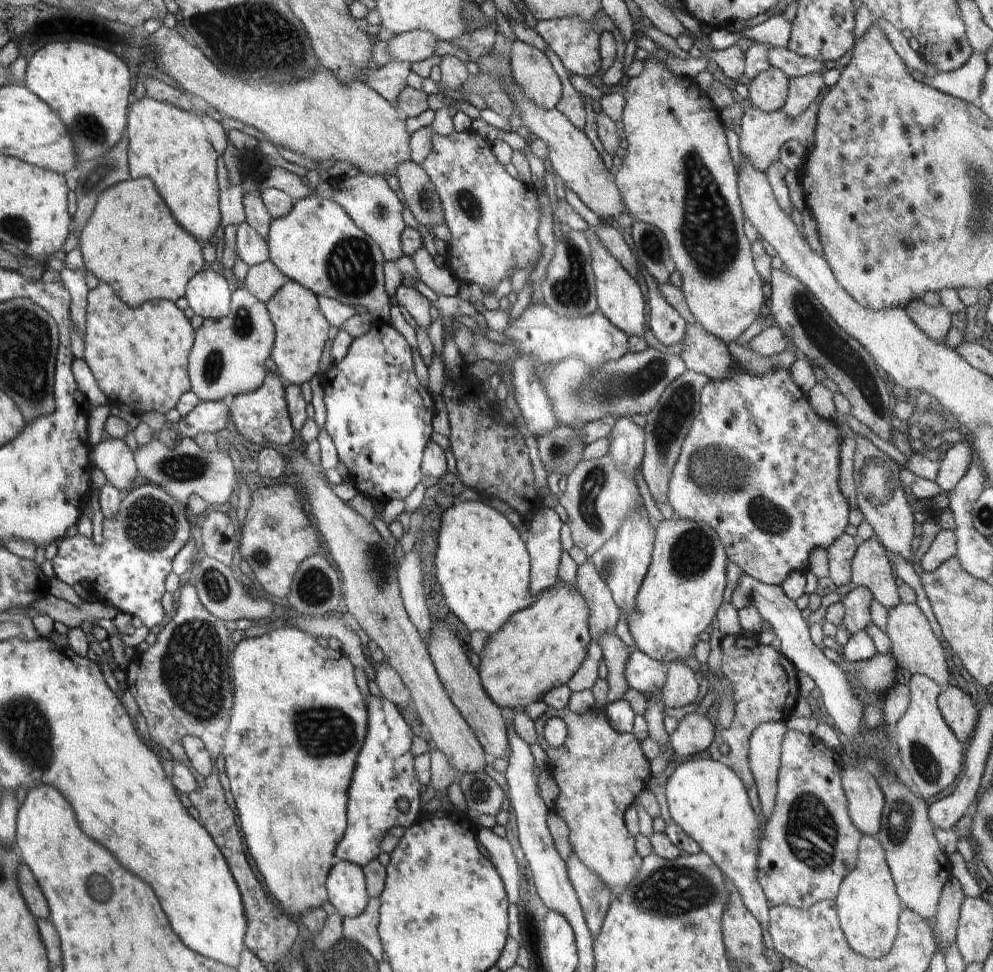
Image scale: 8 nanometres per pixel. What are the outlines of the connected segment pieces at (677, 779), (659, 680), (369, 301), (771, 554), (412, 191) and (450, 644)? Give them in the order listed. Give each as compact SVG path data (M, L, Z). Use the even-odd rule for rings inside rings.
M713 759L685 760L668 778L666 798L674 823L710 856L716 868L738 888L742 904L767 935L770 907L757 874L759 842L763 834L742 780L730 768Z
M632 649L624 676L629 688L643 694L648 692L661 692L662 686L666 684L666 665L646 656L644 652Z
M315 195L294 202L293 208L286 216L272 220L266 242L269 260L289 280L302 284L316 297L326 296L348 307L363 306L373 320L382 320L391 325L389 311L392 305L385 290L385 261L380 246L360 230L336 202Z
M737 364L737 367L739 369L734 370L728 378L710 380L702 388L698 416L692 422L692 427L684 438L678 461L672 468L672 475L668 482L668 503L680 518L702 520L702 523L707 523L718 534L718 538L726 550L726 556L736 566L739 566L745 574L766 585L780 585L794 570L806 572L812 548L827 550L828 546L838 539L838 536L845 533L844 529L849 525L849 506L838 487L840 444L842 438L849 431L847 428L843 429L845 424L838 416L832 421L824 420L818 416L786 368L778 366L778 368L772 368L768 374L754 376L754 374L749 374L742 364L740 366Z
M413 161L402 162L396 168L405 207L410 209L418 223L430 229L445 222L439 196L428 174Z
M436 617L431 619L432 628L430 628L430 636L428 636L426 646L446 695L468 727L474 732L474 736L488 757L490 759L505 758L510 750L510 740L508 740L508 730L506 730L506 712L496 706L486 695L478 671L474 669L464 654L458 638L450 631L450 628L446 628L446 624L441 619Z

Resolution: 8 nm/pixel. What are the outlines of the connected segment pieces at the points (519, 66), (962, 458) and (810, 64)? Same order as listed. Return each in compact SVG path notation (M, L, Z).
M516 41L508 61L512 66L514 82L522 86L524 94L534 100L534 104L545 110L557 108L562 84L545 52Z
M968 441L955 442L946 450L935 482L942 490L953 490L969 470L970 461L975 461L975 456Z
M773 48L768 50L768 60L771 67L778 68L786 74L789 79L818 74L822 70L822 62L814 58L804 58L794 54L787 48Z

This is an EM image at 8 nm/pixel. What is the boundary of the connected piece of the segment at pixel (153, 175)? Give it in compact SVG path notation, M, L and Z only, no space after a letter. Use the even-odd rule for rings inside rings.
M144 97L128 106L125 136L132 179L150 178L168 204L174 220L196 240L209 243L222 221L216 168L219 155L208 141L201 116Z

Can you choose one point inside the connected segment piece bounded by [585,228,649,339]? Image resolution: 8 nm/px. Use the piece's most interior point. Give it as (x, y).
(619, 298)

